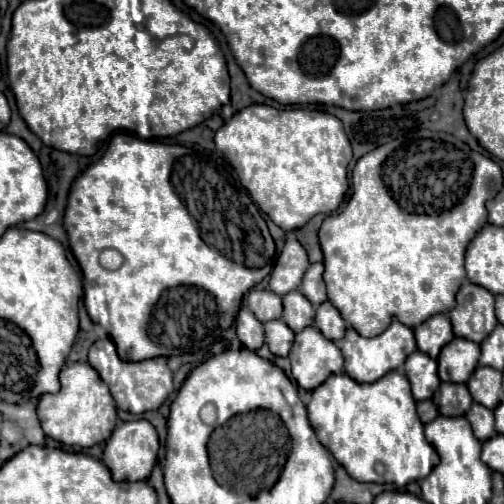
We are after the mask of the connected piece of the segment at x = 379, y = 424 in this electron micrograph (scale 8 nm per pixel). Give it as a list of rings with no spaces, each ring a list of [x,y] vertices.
[[[396,370],[370,384],[356,382],[346,372],[330,374],[316,390],[312,390],[312,400],[308,402],[306,410],[320,442],[358,482],[390,482],[396,486],[406,486],[408,482],[426,478],[436,464],[436,450],[424,438],[424,424],[416,414],[416,400],[412,398],[408,378],[404,378],[404,374]]]

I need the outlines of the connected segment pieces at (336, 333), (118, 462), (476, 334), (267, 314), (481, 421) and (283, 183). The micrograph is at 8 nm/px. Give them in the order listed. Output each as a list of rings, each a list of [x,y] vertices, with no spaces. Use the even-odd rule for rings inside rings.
[[[324,302],[316,308],[314,326],[332,342],[344,338],[344,332],[346,332],[346,322],[340,316],[340,312],[332,306],[332,302]]]
[[[140,418],[140,420],[132,420],[132,422],[120,422],[104,446],[104,458],[102,460],[110,468],[112,478],[116,482],[120,482],[120,480],[128,480],[128,482],[148,480],[148,476],[156,464],[158,448],[160,448],[158,434],[148,420]]]
[[[464,282],[456,294],[456,306],[448,312],[454,334],[482,342],[498,324],[494,316],[494,294],[472,282]]]
[[[250,290],[246,306],[252,310],[252,314],[256,314],[256,318],[260,318],[260,322],[282,316],[282,296],[272,294],[272,290]]]
[[[474,402],[472,408],[466,412],[466,418],[472,424],[472,430],[474,430],[474,434],[476,434],[476,438],[480,442],[484,442],[484,440],[488,440],[488,438],[492,438],[496,434],[496,430],[494,430],[494,414],[492,414],[490,408]]]
[[[252,104],[236,112],[214,134],[214,142],[216,148],[228,158],[230,166],[234,168],[252,200],[284,232],[302,228],[312,216],[320,212],[328,214],[336,210],[344,200],[344,194],[348,190],[348,164],[352,160],[352,146],[342,122],[328,112],[295,106],[279,110],[266,104]]]

